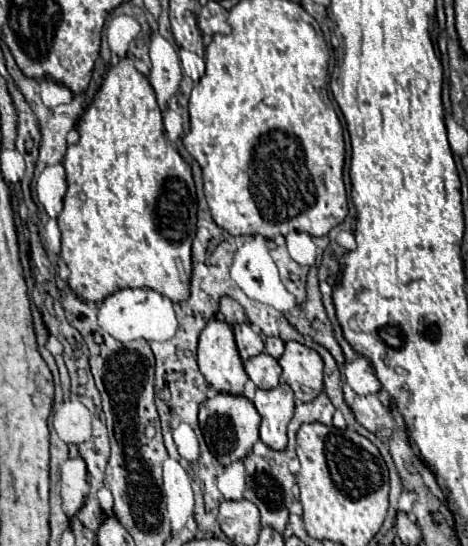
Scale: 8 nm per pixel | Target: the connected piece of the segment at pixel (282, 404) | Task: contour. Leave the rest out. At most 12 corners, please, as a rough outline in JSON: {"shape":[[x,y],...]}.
{"shape":[[287,383],[257,389],[261,441],[287,447],[287,425],[295,409]]}

